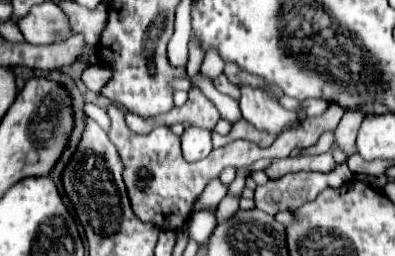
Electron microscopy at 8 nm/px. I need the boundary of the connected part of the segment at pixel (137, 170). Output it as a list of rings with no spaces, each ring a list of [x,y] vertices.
[[[331,103],[323,115],[307,117],[301,123],[299,129],[285,131],[269,147],[259,147],[251,141],[239,139],[239,141],[233,141],[233,143],[229,143],[221,149],[213,149],[211,155],[201,159],[199,163],[189,163],[181,155],[179,137],[169,127],[157,127],[149,135],[135,135],[125,125],[125,113],[115,105],[107,107],[107,113],[111,117],[109,139],[117,147],[119,157],[125,165],[123,179],[125,179],[125,185],[127,185],[127,193],[129,193],[133,211],[141,221],[153,223],[159,229],[179,229],[191,217],[195,199],[203,193],[203,189],[207,187],[207,183],[211,179],[219,177],[219,173],[223,169],[227,169],[227,167],[241,169],[241,167],[249,167],[251,163],[255,163],[259,159],[289,157],[289,153],[295,147],[311,147],[311,145],[317,143],[317,139],[323,131],[333,131],[339,125],[345,111],[347,109],[343,109],[341,105]]]

